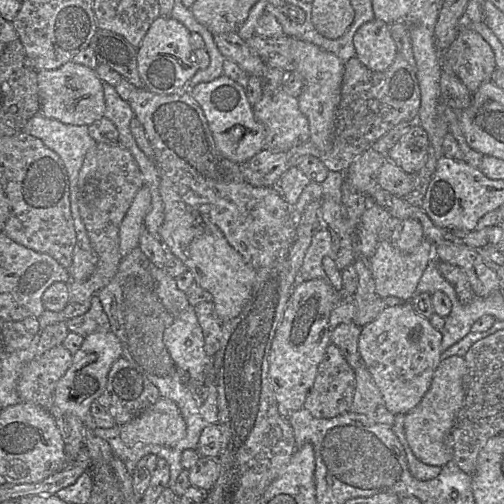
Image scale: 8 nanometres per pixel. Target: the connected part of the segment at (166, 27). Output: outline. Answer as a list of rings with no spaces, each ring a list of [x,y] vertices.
[[[157,17],[137,48],[137,68],[142,86],[153,93],[168,95],[182,90],[199,70],[194,62],[190,31],[176,19]]]

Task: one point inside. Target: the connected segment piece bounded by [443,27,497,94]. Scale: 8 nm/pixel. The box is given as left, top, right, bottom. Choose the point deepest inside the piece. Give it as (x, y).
(472, 58)

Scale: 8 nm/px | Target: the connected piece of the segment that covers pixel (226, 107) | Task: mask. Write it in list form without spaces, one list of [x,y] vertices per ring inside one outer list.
[[[222,75],[210,82],[201,82],[190,90],[200,105],[219,152],[232,162],[241,164],[264,149],[265,130],[255,118],[245,88]]]

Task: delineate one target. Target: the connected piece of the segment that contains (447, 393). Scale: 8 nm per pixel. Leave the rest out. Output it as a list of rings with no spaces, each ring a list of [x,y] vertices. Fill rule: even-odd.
[[[452,356],[441,360],[434,372],[428,391],[420,403],[405,415],[404,432],[407,444],[415,457],[424,464],[443,467],[452,461],[453,453],[452,449],[446,445],[446,437],[449,435],[462,406],[464,396],[462,380],[465,372],[466,362],[464,357]]]

